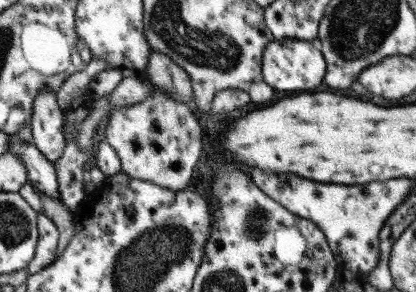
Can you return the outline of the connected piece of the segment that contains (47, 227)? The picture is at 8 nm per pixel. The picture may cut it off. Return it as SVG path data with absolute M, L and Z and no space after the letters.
M42 211L38 212L36 219L38 238L33 259L28 262L26 271L30 274L37 273L50 266L56 259L58 230Z

